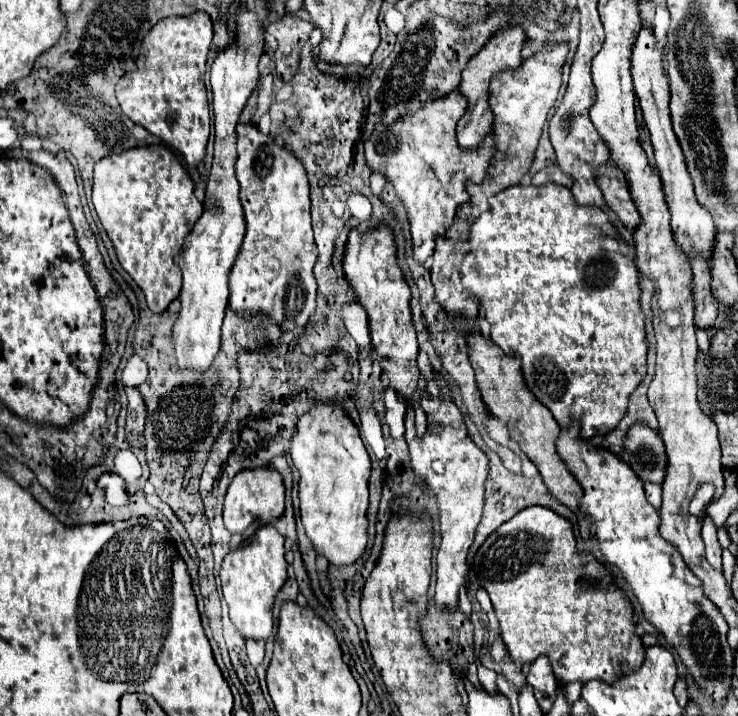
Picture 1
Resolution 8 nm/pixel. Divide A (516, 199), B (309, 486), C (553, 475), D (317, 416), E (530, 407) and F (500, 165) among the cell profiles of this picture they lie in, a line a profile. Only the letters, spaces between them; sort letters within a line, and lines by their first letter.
A
B D
C E
F

